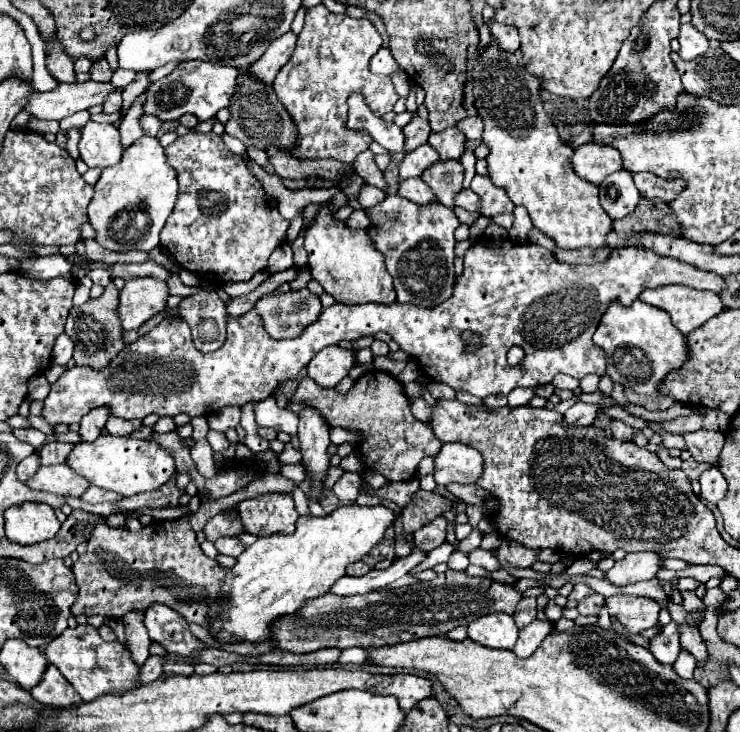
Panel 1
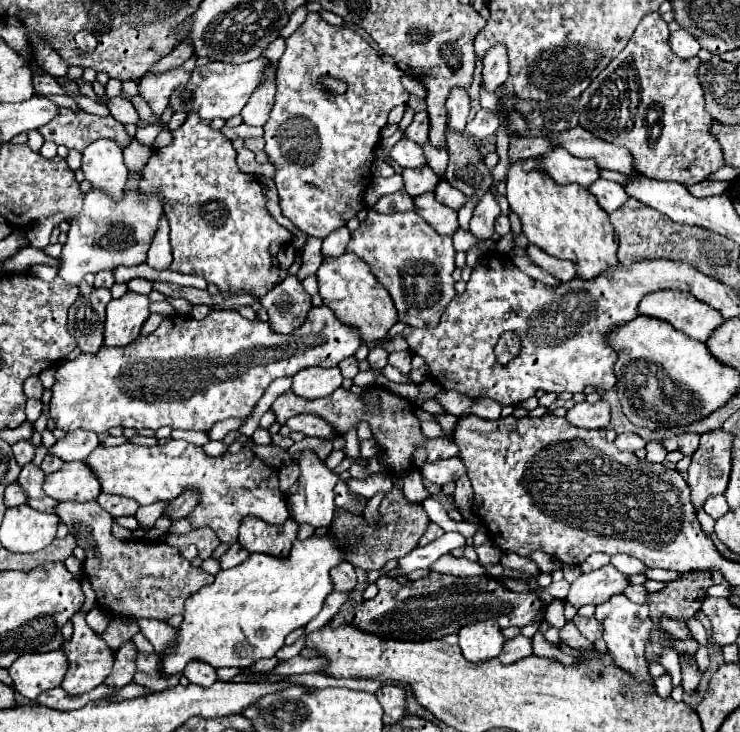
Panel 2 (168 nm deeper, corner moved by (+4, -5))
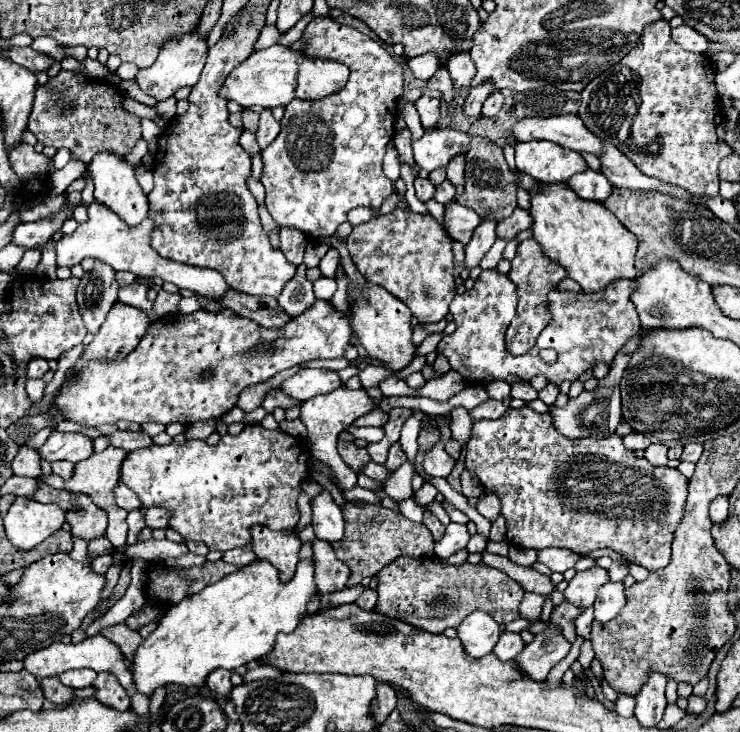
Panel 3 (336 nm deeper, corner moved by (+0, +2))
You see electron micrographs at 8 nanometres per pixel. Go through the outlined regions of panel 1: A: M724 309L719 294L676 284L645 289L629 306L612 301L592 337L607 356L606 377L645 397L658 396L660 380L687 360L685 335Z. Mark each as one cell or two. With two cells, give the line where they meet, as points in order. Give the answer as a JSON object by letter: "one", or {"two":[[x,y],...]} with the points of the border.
{"A":{"two":[[637,299],[661,308],[668,315],[671,323],[684,336]]}}

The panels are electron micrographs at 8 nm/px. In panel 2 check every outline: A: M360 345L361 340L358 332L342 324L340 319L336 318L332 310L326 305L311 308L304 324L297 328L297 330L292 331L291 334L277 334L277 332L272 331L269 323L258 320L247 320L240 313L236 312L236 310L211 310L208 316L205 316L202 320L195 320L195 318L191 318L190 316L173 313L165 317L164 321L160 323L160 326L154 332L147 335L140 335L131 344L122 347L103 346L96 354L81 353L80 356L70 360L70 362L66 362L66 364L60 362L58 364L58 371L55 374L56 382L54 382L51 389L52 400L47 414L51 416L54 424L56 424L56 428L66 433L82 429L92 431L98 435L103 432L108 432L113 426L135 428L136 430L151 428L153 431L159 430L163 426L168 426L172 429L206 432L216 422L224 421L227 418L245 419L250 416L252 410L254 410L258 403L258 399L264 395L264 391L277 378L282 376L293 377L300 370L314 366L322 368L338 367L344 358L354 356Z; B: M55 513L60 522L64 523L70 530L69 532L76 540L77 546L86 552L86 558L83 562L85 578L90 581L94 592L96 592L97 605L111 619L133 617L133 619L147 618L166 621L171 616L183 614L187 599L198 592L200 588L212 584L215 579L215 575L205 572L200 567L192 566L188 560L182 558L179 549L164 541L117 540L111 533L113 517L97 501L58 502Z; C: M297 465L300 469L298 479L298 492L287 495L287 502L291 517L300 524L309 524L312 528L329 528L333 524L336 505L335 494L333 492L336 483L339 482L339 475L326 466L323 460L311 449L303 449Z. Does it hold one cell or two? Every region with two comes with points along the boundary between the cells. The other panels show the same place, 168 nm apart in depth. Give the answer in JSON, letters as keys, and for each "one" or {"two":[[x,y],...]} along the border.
{"A":"one","B":"one","C":"one"}

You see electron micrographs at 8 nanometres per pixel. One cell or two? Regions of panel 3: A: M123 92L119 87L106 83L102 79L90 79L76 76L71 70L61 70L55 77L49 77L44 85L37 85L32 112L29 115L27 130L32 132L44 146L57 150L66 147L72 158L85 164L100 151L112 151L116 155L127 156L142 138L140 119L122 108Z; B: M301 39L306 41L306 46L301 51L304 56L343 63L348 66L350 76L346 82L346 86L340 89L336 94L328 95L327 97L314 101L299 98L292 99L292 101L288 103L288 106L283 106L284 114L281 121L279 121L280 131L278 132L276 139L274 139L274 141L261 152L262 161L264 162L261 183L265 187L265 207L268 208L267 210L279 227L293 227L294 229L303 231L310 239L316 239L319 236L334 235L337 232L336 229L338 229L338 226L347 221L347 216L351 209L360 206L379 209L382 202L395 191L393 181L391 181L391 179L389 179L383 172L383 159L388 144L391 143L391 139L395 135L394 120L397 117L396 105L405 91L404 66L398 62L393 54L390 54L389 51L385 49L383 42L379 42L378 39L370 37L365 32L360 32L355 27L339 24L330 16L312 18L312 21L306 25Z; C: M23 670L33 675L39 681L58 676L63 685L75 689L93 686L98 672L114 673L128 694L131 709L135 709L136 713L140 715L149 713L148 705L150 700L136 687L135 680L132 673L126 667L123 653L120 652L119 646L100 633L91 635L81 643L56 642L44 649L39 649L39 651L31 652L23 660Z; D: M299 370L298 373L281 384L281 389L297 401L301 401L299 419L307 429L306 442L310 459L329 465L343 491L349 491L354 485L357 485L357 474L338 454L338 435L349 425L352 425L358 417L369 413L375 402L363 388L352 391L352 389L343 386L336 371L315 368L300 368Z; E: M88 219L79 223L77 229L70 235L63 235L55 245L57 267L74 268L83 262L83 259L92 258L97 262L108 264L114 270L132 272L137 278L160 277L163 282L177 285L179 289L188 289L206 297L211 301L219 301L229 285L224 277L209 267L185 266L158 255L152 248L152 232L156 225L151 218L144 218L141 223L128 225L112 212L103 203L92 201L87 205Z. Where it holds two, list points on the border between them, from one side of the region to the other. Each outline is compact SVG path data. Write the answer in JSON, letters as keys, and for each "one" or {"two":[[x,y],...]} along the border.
{"A":"one","B":"one","C":{"two":[[97,672],[91,668],[83,667],[65,670],[57,675]]},"D":{"two":[[342,386],[326,393],[316,394],[301,402]]},"E":"one"}

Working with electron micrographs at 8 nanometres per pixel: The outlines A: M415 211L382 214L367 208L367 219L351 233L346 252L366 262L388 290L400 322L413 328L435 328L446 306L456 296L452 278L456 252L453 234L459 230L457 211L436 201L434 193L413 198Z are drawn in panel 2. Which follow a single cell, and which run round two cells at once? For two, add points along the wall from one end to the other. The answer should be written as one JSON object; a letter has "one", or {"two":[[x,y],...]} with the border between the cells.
{"A":{"two":[[414,211],[438,233],[452,237]]}}

